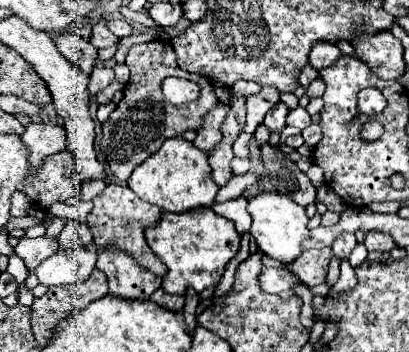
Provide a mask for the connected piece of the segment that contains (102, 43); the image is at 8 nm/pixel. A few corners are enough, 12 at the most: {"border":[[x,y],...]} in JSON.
{"border":[[106,18],[92,28],[92,44],[106,48],[118,44],[108,30]]}

